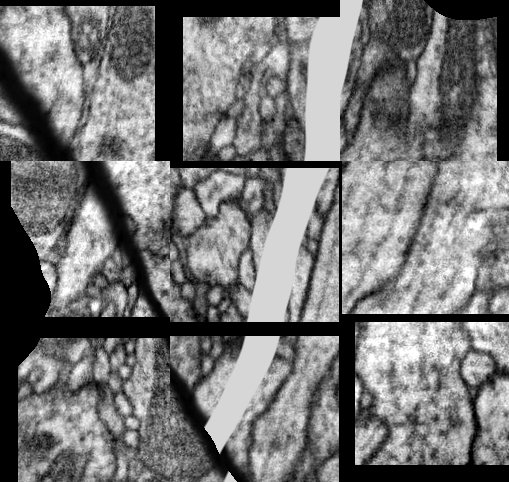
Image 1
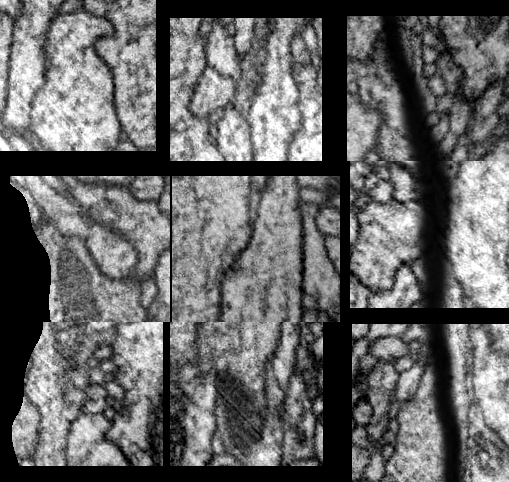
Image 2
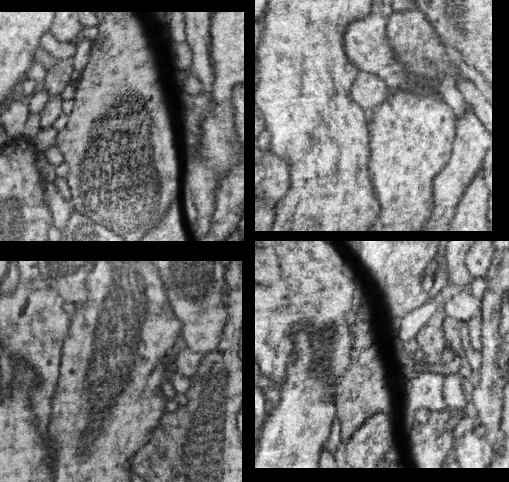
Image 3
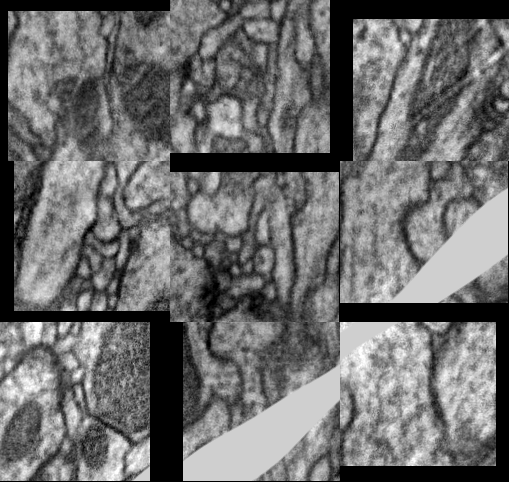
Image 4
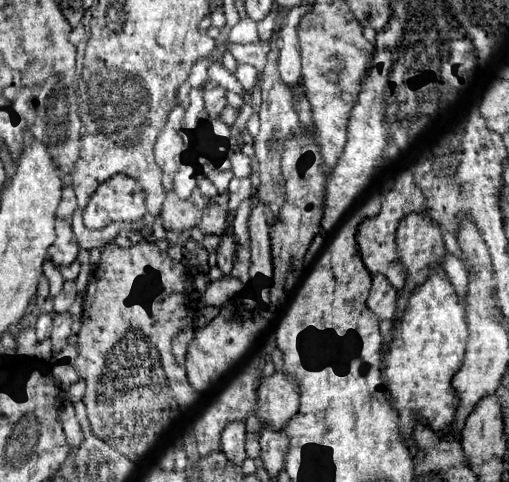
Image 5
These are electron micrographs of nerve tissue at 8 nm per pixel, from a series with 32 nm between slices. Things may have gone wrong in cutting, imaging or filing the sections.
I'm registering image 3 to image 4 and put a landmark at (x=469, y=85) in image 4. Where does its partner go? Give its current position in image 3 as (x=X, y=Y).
(x=144, y=360)

